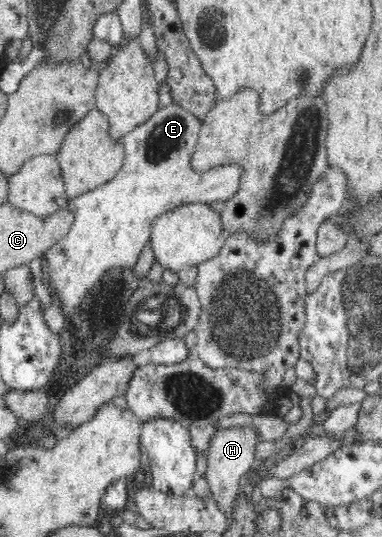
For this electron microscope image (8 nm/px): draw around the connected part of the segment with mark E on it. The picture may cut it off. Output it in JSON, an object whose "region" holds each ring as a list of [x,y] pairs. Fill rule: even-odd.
{"region":[[[176,102],[161,109],[157,108],[151,117],[121,138],[124,144],[123,163],[115,177],[68,200],[68,205],[73,208],[73,223],[66,236],[44,255],[49,268],[50,283],[54,294],[61,300],[61,309],[66,319],[71,319],[71,311],[79,305],[85,291],[98,282],[97,279],[101,279],[111,269],[116,269],[119,275],[122,269],[134,267],[141,249],[150,240],[153,220],[160,213],[186,203],[225,202],[237,195],[241,175],[244,173],[243,164],[229,162],[204,170],[193,168],[191,157],[199,141],[201,125],[199,116]]]}

